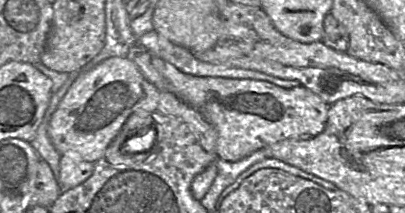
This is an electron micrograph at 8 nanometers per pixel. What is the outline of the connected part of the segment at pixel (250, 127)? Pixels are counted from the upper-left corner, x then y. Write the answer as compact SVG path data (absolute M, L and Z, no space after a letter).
M152 56L151 64L164 79L168 92L194 108L217 132L215 155L217 159L237 162L251 153L287 139L311 138L319 135L326 127L329 106L309 89L297 86L281 88L265 81L230 79L219 77L196 77L184 74L161 58Z

